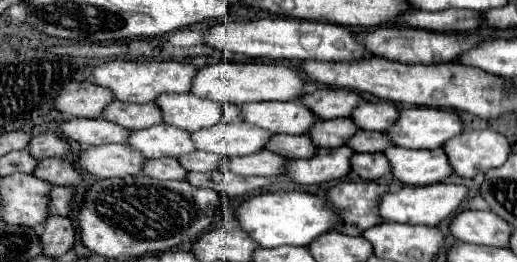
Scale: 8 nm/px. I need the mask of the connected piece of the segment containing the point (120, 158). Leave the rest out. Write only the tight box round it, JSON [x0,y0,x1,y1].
[79,144,145,178]

